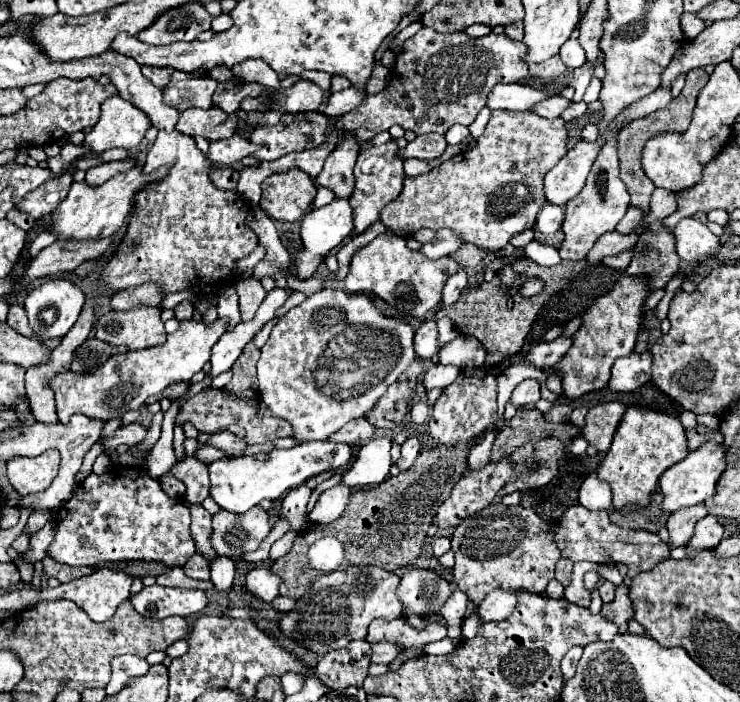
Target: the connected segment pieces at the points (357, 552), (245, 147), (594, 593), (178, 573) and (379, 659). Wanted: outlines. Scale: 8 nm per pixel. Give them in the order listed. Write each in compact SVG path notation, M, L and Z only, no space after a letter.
M467 444L467 448L437 446L433 450L425 450L417 456L411 470L401 472L399 476L389 476L369 490L355 490L351 494L349 506L337 520L325 526L313 524L309 532L295 538L291 552L273 562L271 572L275 572L283 580L279 594L299 598L317 580L317 570L311 570L311 564L307 562L307 548L323 536L335 536L343 544L343 568L371 564L385 570L397 570L405 564L411 564L421 552L423 540L429 526L433 524L439 504L443 504L443 500L451 494L451 488L463 474L463 468L467 468L467 454L471 446L473 444Z
M231 136L227 140L213 140L209 144L209 152L207 158L213 166L231 166L235 162L239 162L241 158L249 156L251 152L255 152L255 144L251 144L249 140L241 138L241 136Z
M602 579L600 582L597 583L597 585L590 591L591 592L591 596L592 596L592 600L591 600L591 604L589 606L589 611L591 614L595 615L598 614L602 608L603 602L602 599L600 597L600 592L599 592L599 588L601 587L601 585L605 582L604 579Z
M171 568L169 572L157 576L157 582L163 586L181 586L181 588L199 588L199 590L209 590L213 588L211 580L201 582L201 580L191 580L183 574L183 568Z
M375 642L371 644L371 664L389 664L399 652L401 648L391 642Z

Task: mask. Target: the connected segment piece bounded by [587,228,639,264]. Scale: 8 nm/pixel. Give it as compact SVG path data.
M635 228L635 232L629 236L621 236L619 232L607 232L607 234L599 236L595 246L587 254L587 260L591 264L599 264L605 256L613 256L623 250L629 250L631 244L635 244L635 236L639 236L639 228Z

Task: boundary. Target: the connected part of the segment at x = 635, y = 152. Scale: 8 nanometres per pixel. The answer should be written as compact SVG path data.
M695 68L687 74L685 78L685 88L681 90L679 98L675 102L671 102L667 108L653 112L651 116L645 116L641 120L635 120L627 126L623 126L623 130L617 136L617 150L619 150L619 164L621 164L621 180L627 184L627 190L631 194L631 206L637 206L643 210L645 216L649 216L649 200L651 200L651 192L655 190L655 184L647 178L643 166L641 166L641 152L643 152L643 144L647 140L651 140L657 134L681 134L689 128L691 124L691 114L697 102L697 94L699 90L707 84L709 74L703 68Z

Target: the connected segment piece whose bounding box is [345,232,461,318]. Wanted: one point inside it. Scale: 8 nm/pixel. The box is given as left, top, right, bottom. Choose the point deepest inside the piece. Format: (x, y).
(387, 268)

